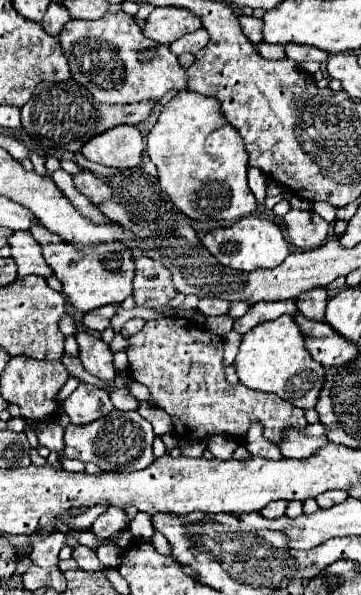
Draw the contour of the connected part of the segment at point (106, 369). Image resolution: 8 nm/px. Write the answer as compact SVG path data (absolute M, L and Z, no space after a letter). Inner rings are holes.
M81 331L75 335L77 345L79 345L79 359L83 367L99 377L105 385L111 385L115 381L115 367L113 367L113 353L109 351L109 345L87 331Z

